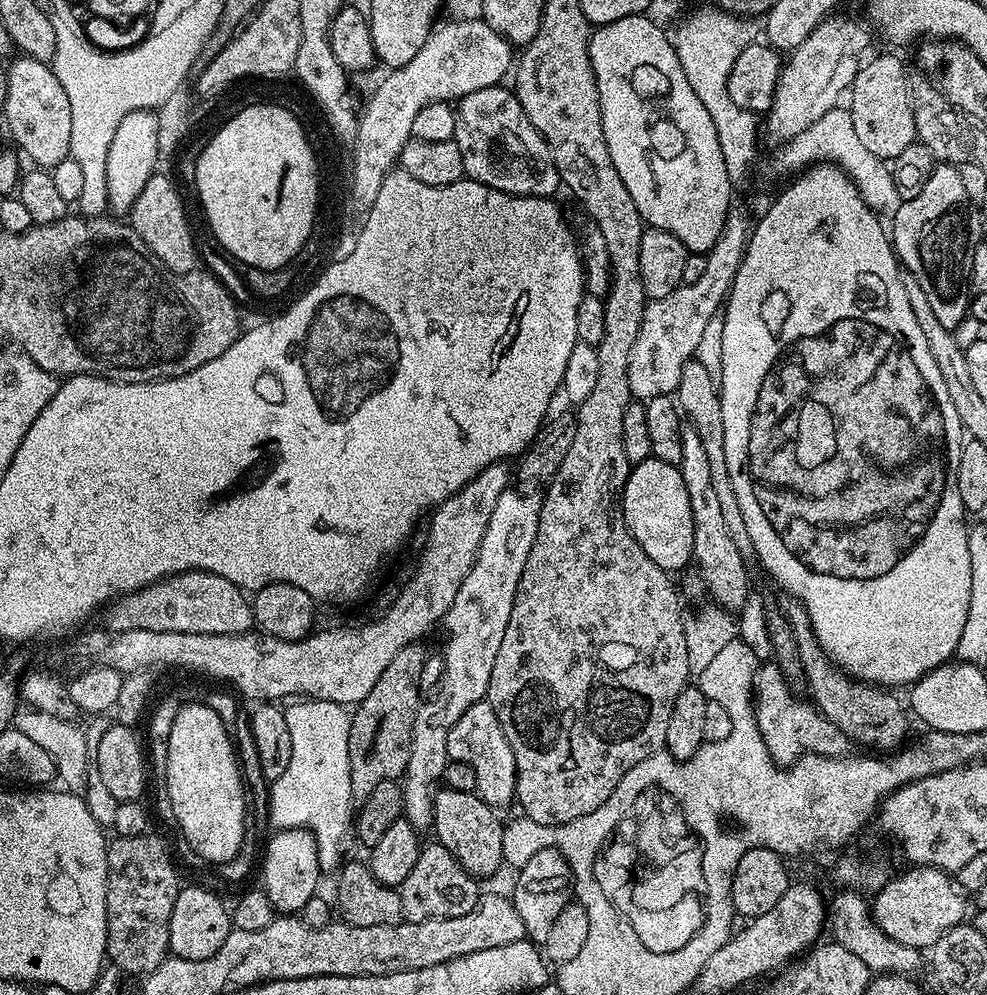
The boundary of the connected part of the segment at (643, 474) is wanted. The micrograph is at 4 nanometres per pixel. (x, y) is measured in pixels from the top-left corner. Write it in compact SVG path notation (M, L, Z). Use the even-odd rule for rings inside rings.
M655 458L635 465L629 471L622 503L624 521L632 537L664 572L676 574L679 568L690 564L694 550L694 514L690 512L690 494L686 494L686 482L682 482L677 465Z

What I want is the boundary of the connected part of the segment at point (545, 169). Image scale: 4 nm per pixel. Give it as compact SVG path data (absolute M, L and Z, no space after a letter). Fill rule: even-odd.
M504 87L474 90L474 94L466 94L455 101L452 139L458 150L462 150L464 175L511 196L555 197L561 182L558 170L552 164L550 146L530 122L515 91Z

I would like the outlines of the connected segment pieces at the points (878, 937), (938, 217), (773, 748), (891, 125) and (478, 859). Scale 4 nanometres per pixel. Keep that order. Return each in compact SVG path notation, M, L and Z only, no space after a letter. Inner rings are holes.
M840 891L844 892L830 900L830 907L826 912L828 930L829 933L832 932L831 939L862 959L874 974L915 975L922 966L921 949L905 946L886 935L873 919L869 901L864 901L859 891Z
M937 163L922 191L914 198L901 200L890 220L890 239L899 263L918 280L938 322L949 330L959 326L970 312L966 287L966 265L970 260L968 188L960 172L959 167Z
M764 662L756 669L754 685L754 707L758 730L766 742L766 750L772 755L775 764L791 766L801 756L843 756L849 751L850 741L834 722L822 715L815 704L803 695L795 696L793 686L783 670L775 662Z
M876 56L873 60L865 59L856 69L856 77L852 80L850 97L850 111L854 118L854 134L879 160L891 162L906 150L906 146L917 143L916 131L914 130L914 116L910 110L910 98L908 89L910 87L909 77L904 77L904 64L896 56Z
M441 787L432 797L432 828L436 832L435 839L446 846L446 850L450 850L454 858L458 858L458 862L471 876L492 876L499 870L500 864L505 863L502 854L504 824L495 815L499 816L492 805L475 792Z

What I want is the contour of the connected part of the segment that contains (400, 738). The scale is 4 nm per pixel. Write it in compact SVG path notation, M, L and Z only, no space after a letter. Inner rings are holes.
M417 642L399 652L390 666L382 670L378 682L374 682L374 690L351 713L348 757L353 801L365 800L378 782L399 781L408 770L414 718L422 703L420 679L424 676L424 646Z

